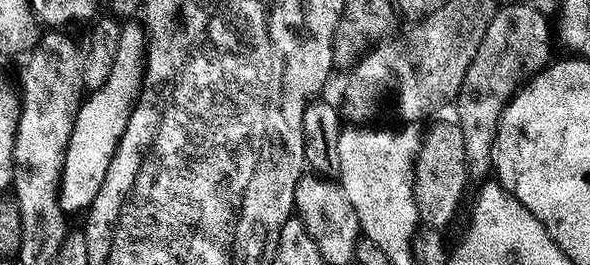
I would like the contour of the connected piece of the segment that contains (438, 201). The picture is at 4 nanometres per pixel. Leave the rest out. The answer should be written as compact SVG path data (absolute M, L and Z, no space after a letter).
M446 104L439 111L437 123L424 137L421 150L417 153L417 169L413 171L413 191L417 207L421 213L421 222L434 231L444 231L444 226L453 222L453 213L461 206L461 197L465 194L465 145L461 123L457 120L456 109Z

